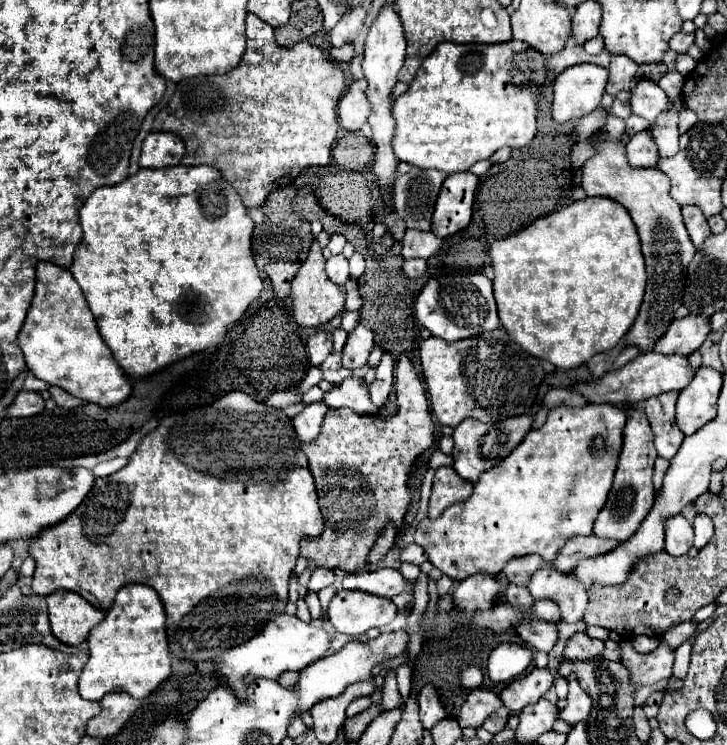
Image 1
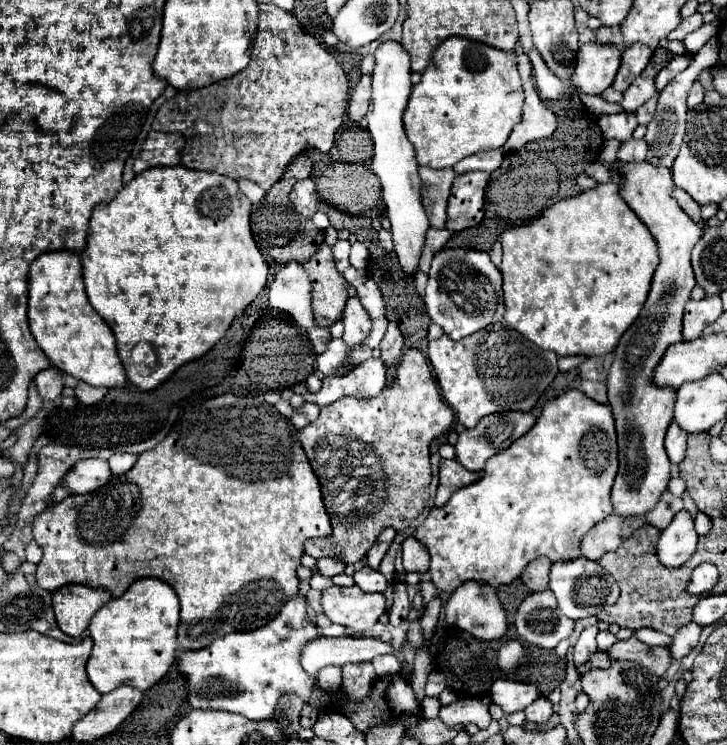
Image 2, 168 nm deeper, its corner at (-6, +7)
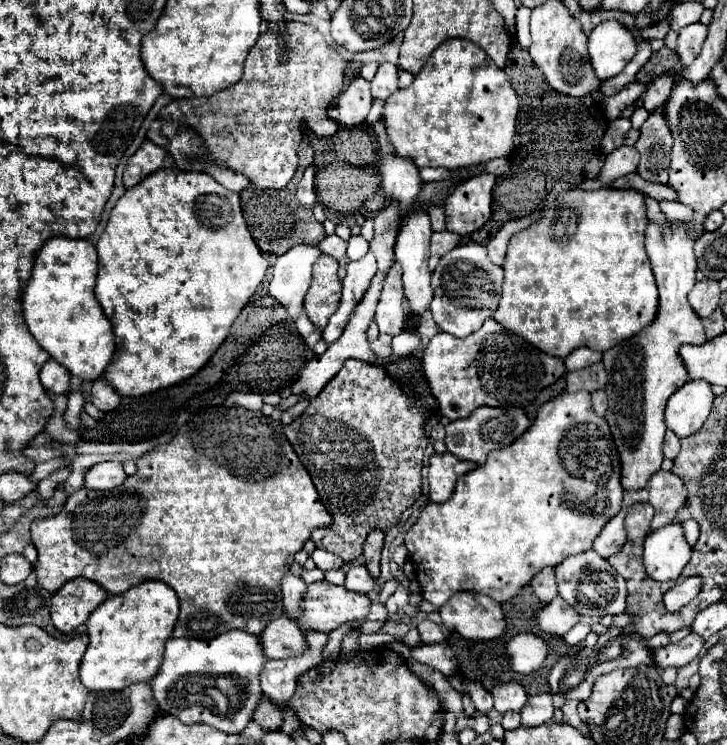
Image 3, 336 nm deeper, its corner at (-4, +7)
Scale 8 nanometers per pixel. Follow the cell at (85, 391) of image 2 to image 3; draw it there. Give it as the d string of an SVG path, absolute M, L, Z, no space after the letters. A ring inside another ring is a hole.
M95 380L91 390L91 402L103 412L111 412L119 406L119 394L105 380Z

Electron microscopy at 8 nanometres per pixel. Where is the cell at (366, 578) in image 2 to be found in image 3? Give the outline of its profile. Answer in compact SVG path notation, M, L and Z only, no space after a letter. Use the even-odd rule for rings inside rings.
M351 566L351 570L347 572L345 588L359 594L369 594L375 588L375 578L371 578L365 566Z

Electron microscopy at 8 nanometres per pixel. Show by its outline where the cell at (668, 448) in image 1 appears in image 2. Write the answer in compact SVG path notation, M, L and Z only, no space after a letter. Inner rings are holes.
M671 422L667 428L665 436L665 448L669 454L671 464L679 464L685 458L685 448L687 448L687 432L677 426L677 422Z

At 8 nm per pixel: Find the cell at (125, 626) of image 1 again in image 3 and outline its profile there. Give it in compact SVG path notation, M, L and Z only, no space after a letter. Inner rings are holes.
M159 580L141 582L139 586L119 594L109 596L87 620L87 636L89 646L85 650L85 656L79 666L79 678L89 690L123 690L123 686L129 686L131 682L149 682L163 660L165 642L173 634L173 626L179 616L179 598L171 586Z

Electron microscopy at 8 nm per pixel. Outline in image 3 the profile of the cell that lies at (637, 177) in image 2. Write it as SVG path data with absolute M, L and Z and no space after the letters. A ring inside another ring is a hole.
M649 222L645 246L659 288L659 314L651 326L603 352L603 364L609 376L605 390L609 410L605 420L611 426L621 456L621 484L625 490L641 490L647 486L647 478L659 472L663 462L661 444L667 430L663 422L663 406L667 404L667 398L689 380L679 348L683 344L703 344L707 340L703 320L687 302L687 294L697 282L693 240L689 240L687 228L683 222L675 222L673 226Z

